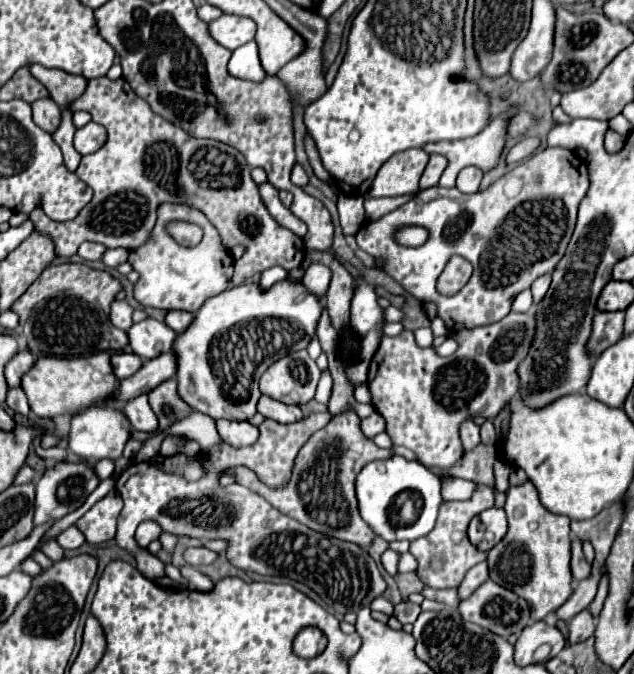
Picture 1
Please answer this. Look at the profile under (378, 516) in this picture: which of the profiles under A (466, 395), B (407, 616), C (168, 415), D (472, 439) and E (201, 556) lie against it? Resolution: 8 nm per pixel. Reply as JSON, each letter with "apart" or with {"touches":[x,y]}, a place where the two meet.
{"A":{"touches":[423,464]},"B":"apart","C":"apart","D":"apart","E":"apart"}

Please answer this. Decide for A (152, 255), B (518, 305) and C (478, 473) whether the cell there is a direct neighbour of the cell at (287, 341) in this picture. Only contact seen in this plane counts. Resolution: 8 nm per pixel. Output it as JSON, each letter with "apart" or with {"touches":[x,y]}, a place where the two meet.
{"A":{"touches":[212,297]},"B":"apart","C":"apart"}

